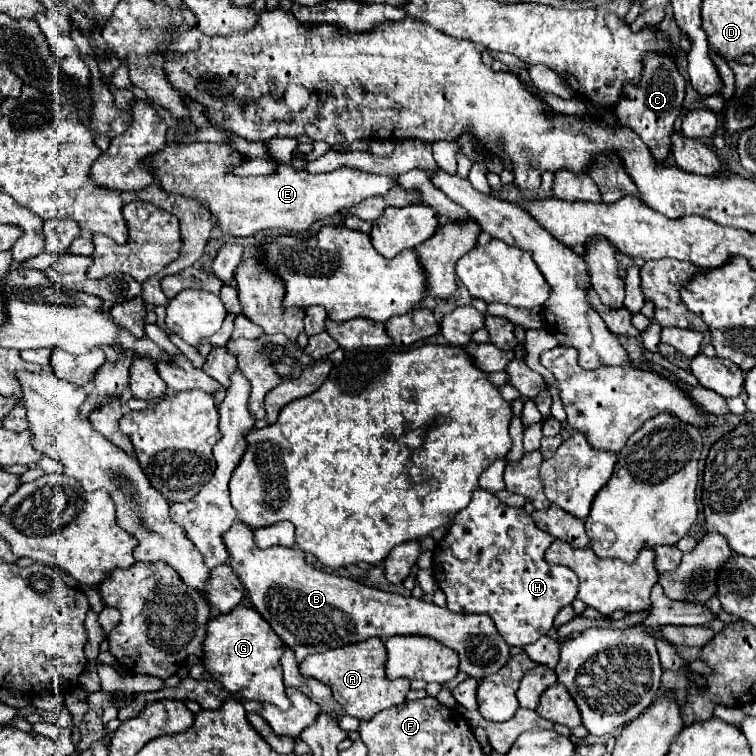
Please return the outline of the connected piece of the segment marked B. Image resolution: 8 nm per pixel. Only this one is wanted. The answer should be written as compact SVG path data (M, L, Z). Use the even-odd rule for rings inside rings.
M234 521L230 531L224 533L224 543L252 605L270 623L276 635L294 649L298 663L312 653L324 653L370 637L388 639L394 635L422 635L454 649L460 655L460 671L474 679L496 673L510 657L510 647L488 615L456 615L446 607L422 599L360 585L352 579L308 565L304 553L298 549L276 545L260 551L254 545L252 531L240 521Z

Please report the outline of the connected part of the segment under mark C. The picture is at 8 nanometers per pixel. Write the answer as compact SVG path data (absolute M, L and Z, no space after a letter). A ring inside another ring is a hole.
M650 53L644 59L640 83L638 85L624 83L620 101L614 109L618 121L622 125L628 125L632 131L636 131L660 163L664 163L668 159L668 151L670 151L668 137L674 129L676 117L682 113L684 95L686 95L686 79L682 77L682 73L678 69L676 59L670 55L662 55L662 53Z

